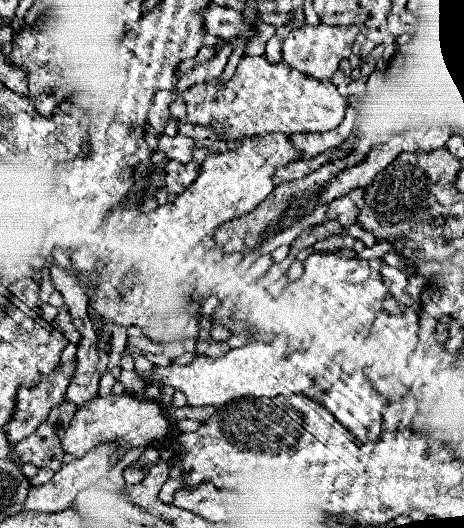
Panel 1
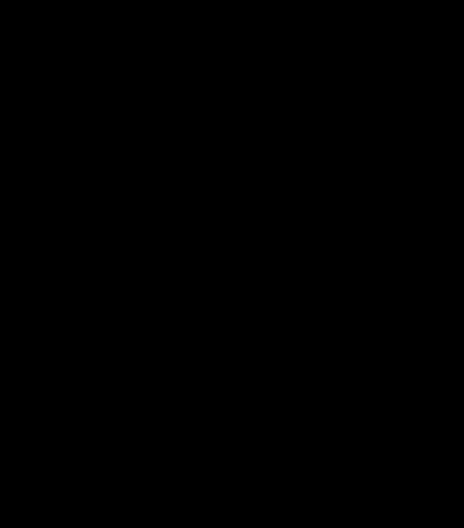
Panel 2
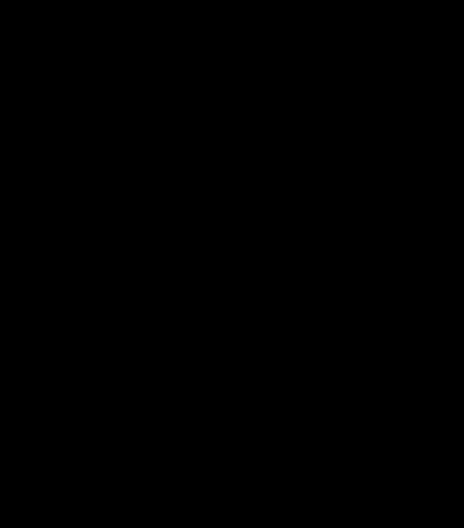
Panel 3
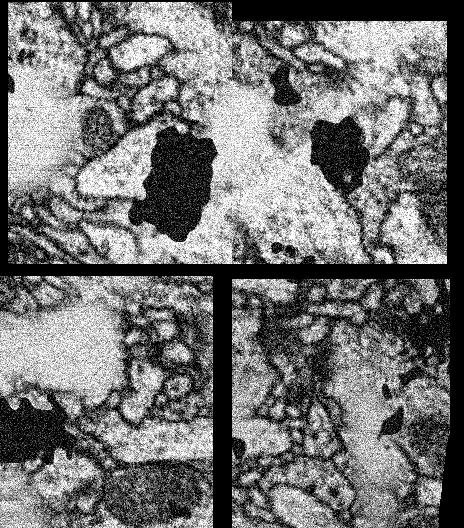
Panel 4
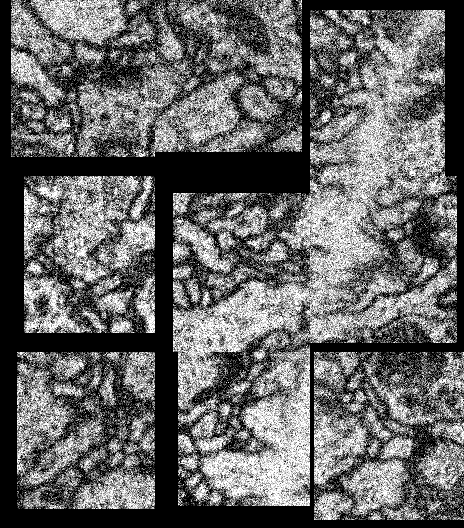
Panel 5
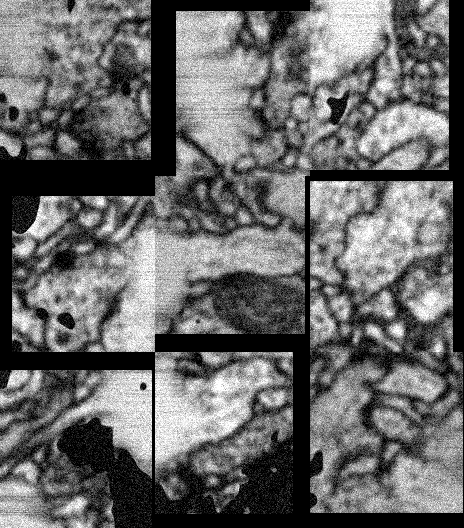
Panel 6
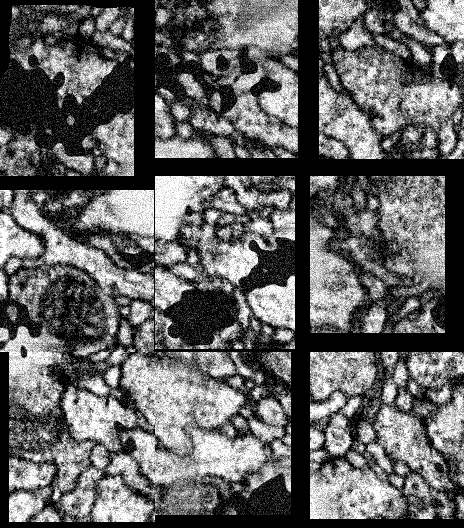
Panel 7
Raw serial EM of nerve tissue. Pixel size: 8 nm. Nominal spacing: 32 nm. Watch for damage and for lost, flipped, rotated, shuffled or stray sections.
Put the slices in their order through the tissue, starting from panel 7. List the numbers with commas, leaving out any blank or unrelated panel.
7, 5, 1, 6, 4

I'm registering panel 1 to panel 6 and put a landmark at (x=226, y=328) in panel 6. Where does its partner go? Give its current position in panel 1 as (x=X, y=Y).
(x=229, y=452)

